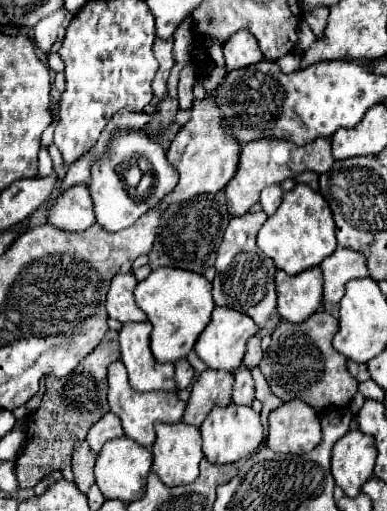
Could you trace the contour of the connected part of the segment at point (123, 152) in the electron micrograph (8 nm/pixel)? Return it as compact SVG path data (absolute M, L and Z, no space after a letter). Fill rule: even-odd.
M123 127L123 129L115 129L109 143L107 143L107 153L95 161L95 165L91 165L91 177L87 181L89 193L91 193L91 201L93 201L93 211L95 211L95 219L97 225L101 225L103 229L109 231L119 231L125 227L131 227L141 215L145 215L149 209L157 207L177 185L177 173L175 167L167 161L167 151L159 145L157 137L141 131L141 129L131 129L131 127ZM139 159L145 159L151 167L151 173L155 175L155 185L151 189L151 195L143 201L133 201L129 196L121 175L131 167L137 165Z

